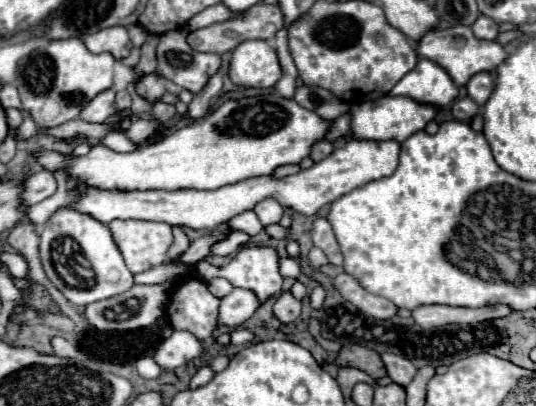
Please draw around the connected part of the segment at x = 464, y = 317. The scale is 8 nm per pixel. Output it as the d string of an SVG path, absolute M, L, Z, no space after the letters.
M417 306L411 310L413 320L421 328L439 328L447 324L477 324L485 320L497 320L511 314L509 306L485 306L485 308L455 308L455 306Z

